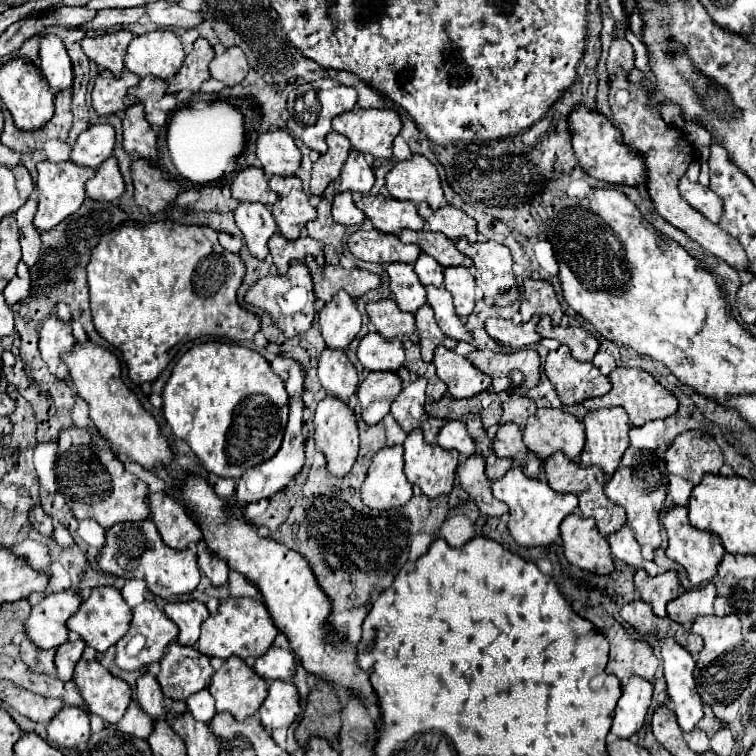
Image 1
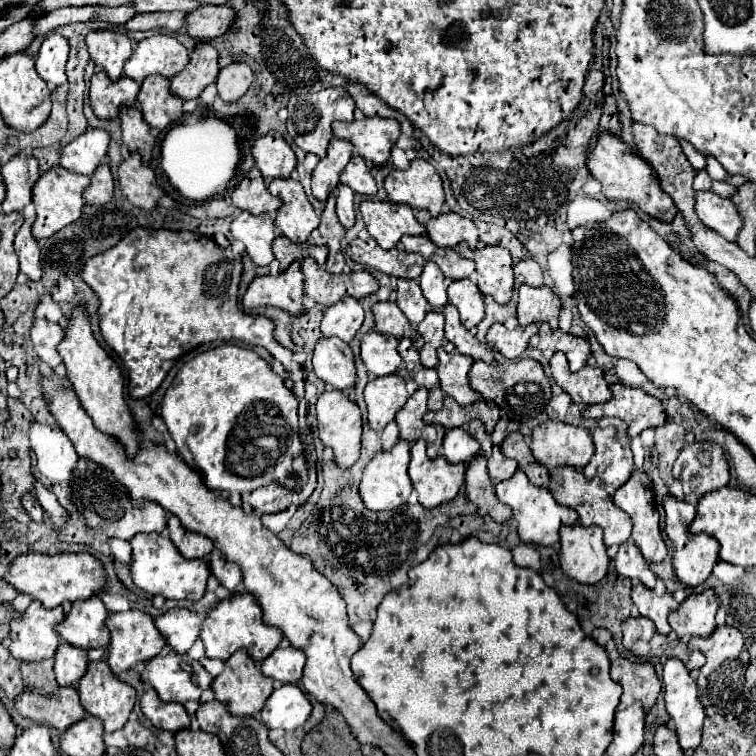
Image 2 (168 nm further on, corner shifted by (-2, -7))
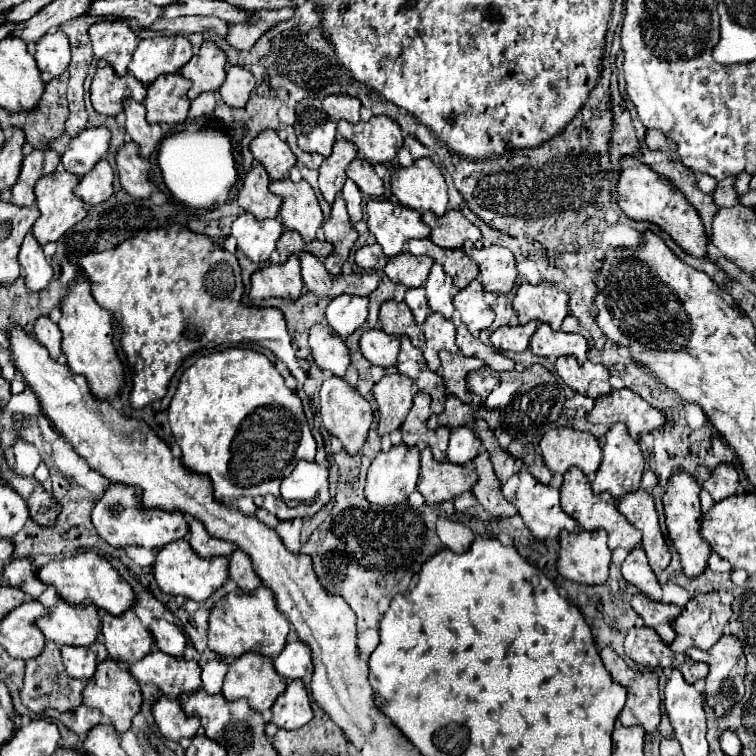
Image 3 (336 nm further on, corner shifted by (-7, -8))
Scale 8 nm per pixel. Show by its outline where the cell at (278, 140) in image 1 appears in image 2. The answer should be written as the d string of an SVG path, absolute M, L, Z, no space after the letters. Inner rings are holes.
M271 135L257 139L251 153L265 179L277 179L277 177L287 179L297 165L297 157L289 147L289 143L285 139L277 139Z

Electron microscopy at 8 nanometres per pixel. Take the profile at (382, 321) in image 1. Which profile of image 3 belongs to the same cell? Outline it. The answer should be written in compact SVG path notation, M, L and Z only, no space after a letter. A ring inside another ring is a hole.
M396 300L384 302L380 308L380 324L386 334L396 334L396 336L406 334L412 338L414 346L418 348L424 344L424 336L416 326L410 308L404 302L396 302Z

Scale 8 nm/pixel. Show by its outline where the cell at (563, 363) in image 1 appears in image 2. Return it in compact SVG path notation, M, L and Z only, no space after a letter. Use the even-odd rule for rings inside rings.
M555 353L549 365L553 371L553 379L565 393L569 393L575 405L595 405L607 403L611 399L609 383L605 381L603 371L599 367L585 365L577 373L571 373L567 357L563 353Z

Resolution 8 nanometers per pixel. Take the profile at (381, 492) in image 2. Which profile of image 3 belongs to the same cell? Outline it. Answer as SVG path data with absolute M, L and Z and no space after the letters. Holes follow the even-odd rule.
M406 444L392 446L388 452L380 452L366 480L366 498L372 504L388 506L404 502L414 490L420 474L420 452Z

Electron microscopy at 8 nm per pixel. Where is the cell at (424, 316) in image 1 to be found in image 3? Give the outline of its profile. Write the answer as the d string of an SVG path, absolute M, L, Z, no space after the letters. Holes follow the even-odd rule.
M430 314L424 322L424 336L426 336L426 342L424 342L422 352L428 362L428 368L436 372L440 366L440 358L438 358L440 350L458 352L458 346L454 342L456 326L452 324L452 320L448 320L440 314Z

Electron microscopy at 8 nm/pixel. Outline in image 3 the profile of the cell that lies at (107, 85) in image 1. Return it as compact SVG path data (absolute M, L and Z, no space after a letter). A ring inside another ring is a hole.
M110 66L98 68L90 84L90 100L96 112L104 116L116 116L122 112L122 100L134 98L142 102L146 86L140 84L132 74L118 76Z

